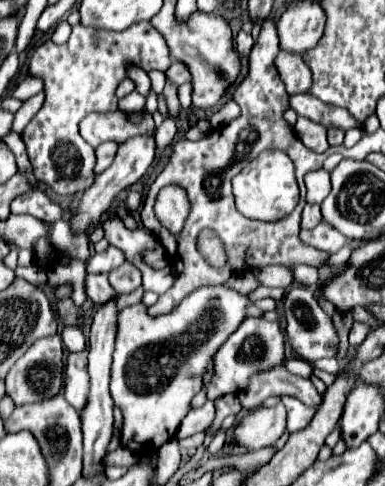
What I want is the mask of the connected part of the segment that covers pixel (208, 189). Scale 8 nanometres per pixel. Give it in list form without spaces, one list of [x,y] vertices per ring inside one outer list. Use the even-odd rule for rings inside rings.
[[[267,19],[267,21],[263,21],[257,43],[251,49],[249,73],[237,85],[237,89],[233,93],[233,101],[241,107],[239,117],[233,119],[229,125],[217,129],[217,131],[213,129],[205,139],[199,139],[199,141],[181,139],[181,141],[177,141],[173,145],[173,155],[171,155],[167,167],[163,169],[163,173],[155,179],[155,183],[149,189],[149,195],[147,195],[143,211],[141,211],[141,223],[143,223],[145,229],[149,229],[151,233],[155,233],[159,237],[161,245],[167,251],[169,263],[177,271],[177,279],[175,279],[173,287],[169,287],[169,291],[165,291],[155,305],[147,307],[147,313],[151,317],[173,311],[191,291],[195,291],[199,287],[205,287],[205,285],[221,285],[233,273],[245,271],[247,267],[251,267],[251,269],[265,267],[265,265],[287,265],[287,267],[291,267],[291,265],[297,265],[297,263],[317,267],[319,263],[323,263],[329,257],[327,253],[323,253],[319,249],[307,247],[299,239],[299,231],[301,231],[299,221],[301,221],[301,211],[305,207],[305,187],[301,191],[301,199],[299,199],[297,207],[289,215],[285,215],[283,219],[277,219],[277,221],[247,219],[235,207],[229,175],[237,175],[243,169],[245,163],[253,161],[259,155],[259,151],[279,149],[279,151],[287,153],[291,157],[291,161],[295,163],[295,175],[297,175],[297,183],[301,187],[305,173],[321,169],[323,161],[331,153],[337,153],[337,151],[343,153],[343,149],[345,149],[343,145],[339,145],[339,147],[329,147],[321,155],[313,153],[311,149],[307,149],[297,139],[295,131],[285,123],[283,113],[289,109],[289,95],[287,95],[287,91],[281,83],[281,77],[277,75],[277,69],[273,67],[273,59],[277,57],[277,51],[279,51],[277,27],[275,27],[273,21]],[[165,185],[177,185],[177,187],[185,189],[187,197],[189,197],[189,217],[185,219],[183,231],[173,237],[175,245],[171,245],[171,239],[169,239],[165,227],[157,221],[155,211],[153,211],[155,199]],[[205,227],[209,227],[223,241],[223,247],[225,247],[225,253],[227,253],[227,263],[221,269],[211,267],[205,261],[205,257],[197,251],[197,235]]]

